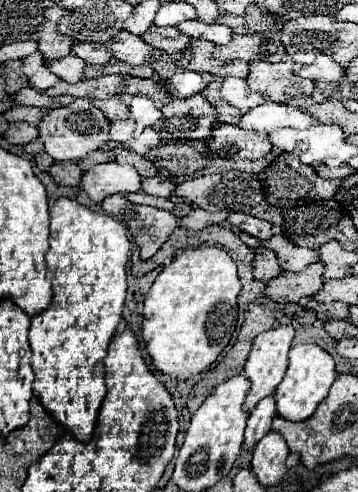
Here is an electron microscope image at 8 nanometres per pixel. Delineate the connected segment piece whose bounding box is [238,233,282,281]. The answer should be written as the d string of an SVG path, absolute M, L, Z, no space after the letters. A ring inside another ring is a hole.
M238 233L238 235L240 235L240 239L254 251L254 261L252 261L254 279L268 281L268 279L272 279L274 275L280 275L280 273L282 273L276 255L274 255L270 249L262 247L258 239L254 239L254 237L246 235L246 233Z

